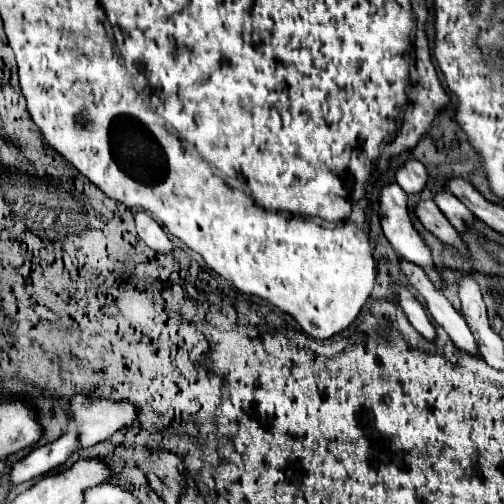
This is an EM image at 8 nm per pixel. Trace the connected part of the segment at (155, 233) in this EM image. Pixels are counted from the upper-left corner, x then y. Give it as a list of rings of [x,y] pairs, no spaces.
[[[138,211],[134,215],[134,221],[136,221],[136,233],[148,247],[160,253],[172,253],[174,247],[172,247],[172,241],[168,239],[168,233],[148,213]]]

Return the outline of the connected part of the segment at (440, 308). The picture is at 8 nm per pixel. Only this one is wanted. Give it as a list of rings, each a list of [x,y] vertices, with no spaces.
[[[398,255],[398,263],[400,263],[400,269],[404,273],[404,277],[408,279],[408,283],[416,289],[418,297],[422,297],[430,317],[444,327],[444,331],[452,337],[452,341],[456,343],[456,347],[460,347],[462,351],[470,353],[470,355],[478,355],[478,349],[476,349],[476,341],[470,333],[470,329],[466,327],[466,321],[464,317],[448,303],[448,299],[442,295],[442,291],[438,291],[432,281],[428,279],[428,275],[424,273],[422,267],[416,267],[414,263],[408,263],[402,255]]]

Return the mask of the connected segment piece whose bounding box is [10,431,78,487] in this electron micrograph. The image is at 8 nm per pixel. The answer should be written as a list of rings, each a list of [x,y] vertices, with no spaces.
[[[70,431],[52,443],[36,447],[32,453],[28,453],[24,459],[20,459],[12,465],[10,483],[16,487],[20,483],[42,477],[42,475],[50,473],[52,469],[64,465],[66,459],[76,449],[76,445],[78,445],[76,431]]]

